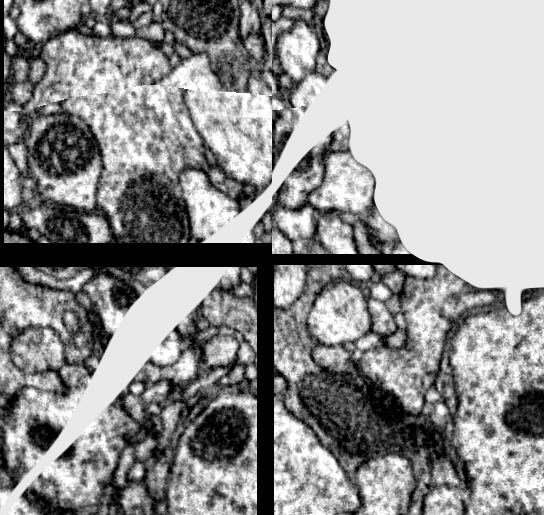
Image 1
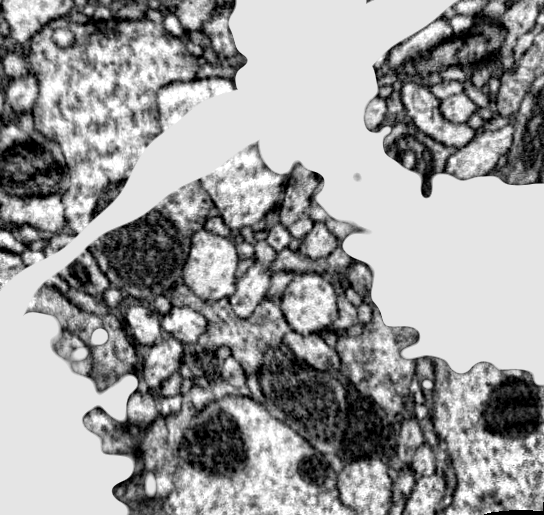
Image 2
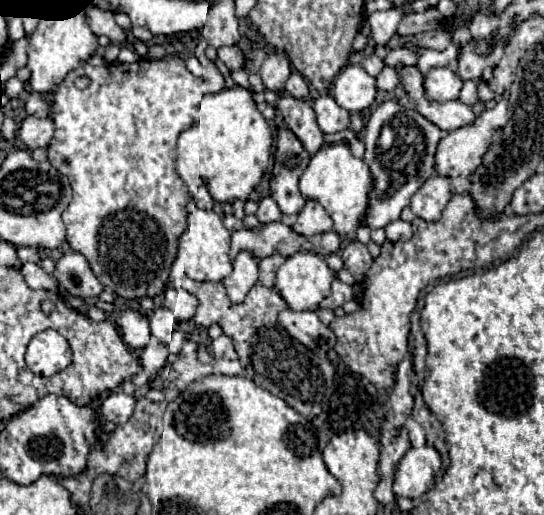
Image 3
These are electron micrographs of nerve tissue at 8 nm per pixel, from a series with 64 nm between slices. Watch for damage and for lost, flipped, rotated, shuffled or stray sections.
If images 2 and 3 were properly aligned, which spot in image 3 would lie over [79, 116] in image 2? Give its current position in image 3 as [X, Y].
[93, 147]

